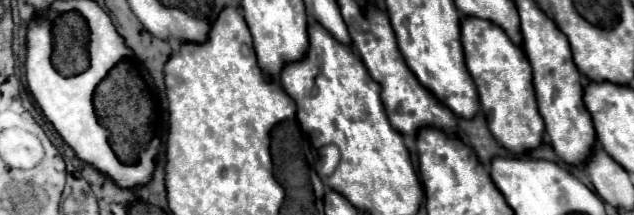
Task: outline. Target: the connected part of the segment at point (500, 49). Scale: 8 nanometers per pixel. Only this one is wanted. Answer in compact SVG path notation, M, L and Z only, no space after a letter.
M465 16L461 20L461 44L465 50L465 64L477 86L481 110L485 112L491 134L511 152L537 148L543 140L545 126L537 110L533 74L523 48L511 42L503 28L475 16Z

